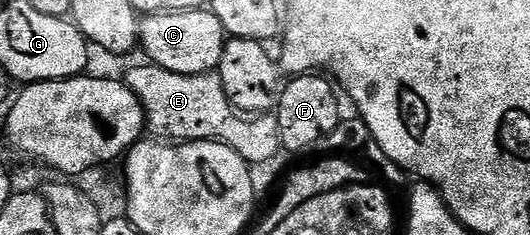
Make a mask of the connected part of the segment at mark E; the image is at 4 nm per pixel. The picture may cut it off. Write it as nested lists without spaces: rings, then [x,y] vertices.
[[[154,65],[146,66],[133,68],[125,76],[125,82],[147,108],[149,127],[152,132],[156,131],[156,136],[171,141],[209,139],[225,143],[251,165],[267,163],[275,154],[283,151],[278,114],[248,117],[236,111],[218,74],[182,75]]]

